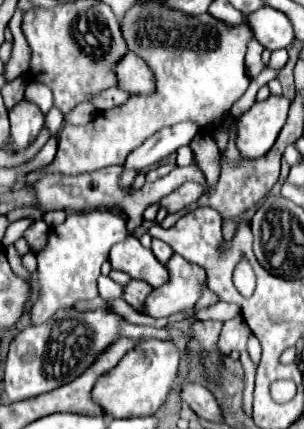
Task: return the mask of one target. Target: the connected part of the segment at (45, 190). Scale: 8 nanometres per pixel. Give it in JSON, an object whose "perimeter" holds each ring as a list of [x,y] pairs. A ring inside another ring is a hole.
{"perimeter":[[[196,163],[188,165],[188,167],[176,167],[172,169],[166,177],[154,181],[152,185],[144,185],[142,189],[130,193],[130,189],[122,189],[118,185],[118,177],[122,173],[122,167],[114,165],[114,167],[104,167],[96,173],[84,173],[80,177],[60,177],[60,175],[54,175],[54,177],[44,177],[44,181],[38,181],[34,185],[34,189],[38,191],[38,199],[40,199],[40,205],[46,209],[46,211],[52,211],[52,209],[74,209],[74,211],[86,211],[86,209],[96,209],[96,207],[120,207],[130,219],[132,219],[132,231],[136,227],[140,227],[142,223],[142,213],[148,205],[160,201],[160,197],[176,191],[178,187],[182,187],[184,183],[192,181],[192,183],[200,183],[200,185],[206,185],[206,177],[204,173],[200,171],[200,167]]]}

